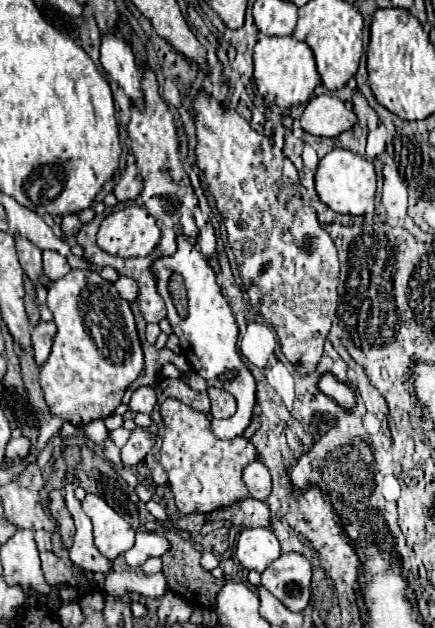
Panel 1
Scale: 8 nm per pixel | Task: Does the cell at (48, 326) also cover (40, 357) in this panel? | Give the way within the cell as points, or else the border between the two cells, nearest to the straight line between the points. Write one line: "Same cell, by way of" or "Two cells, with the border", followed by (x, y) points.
Same cell, by way of (39, 340)

